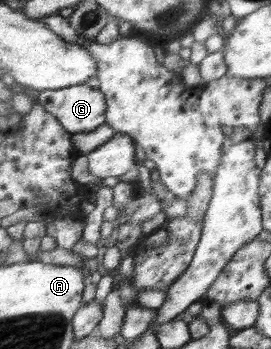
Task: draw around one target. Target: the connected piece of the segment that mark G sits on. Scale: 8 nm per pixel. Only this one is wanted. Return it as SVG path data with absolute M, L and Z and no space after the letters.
M87 84L62 89L46 89L38 95L37 103L48 113L55 114L68 133L92 131L106 123L105 94Z

